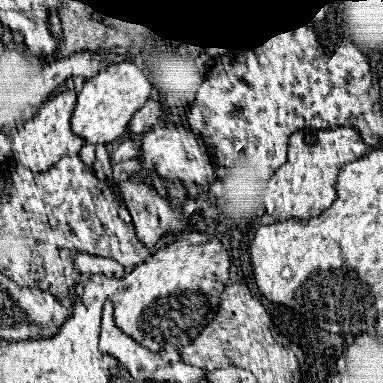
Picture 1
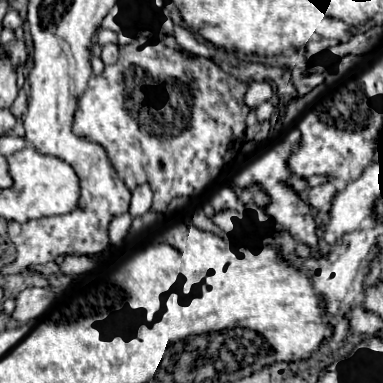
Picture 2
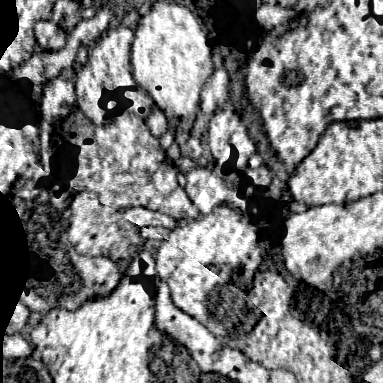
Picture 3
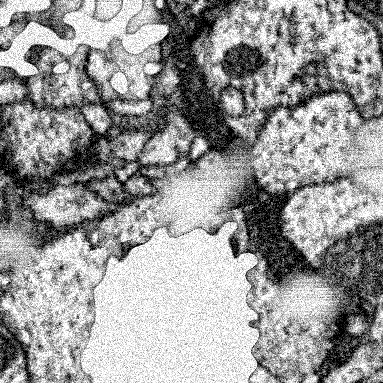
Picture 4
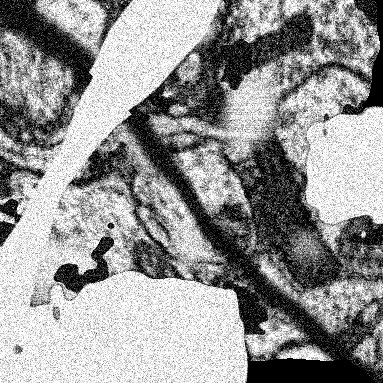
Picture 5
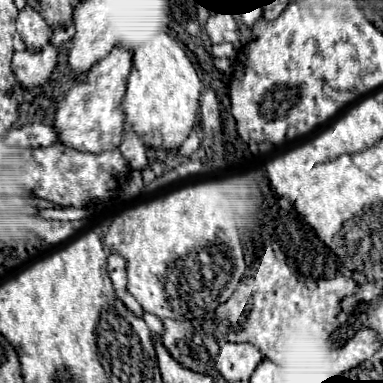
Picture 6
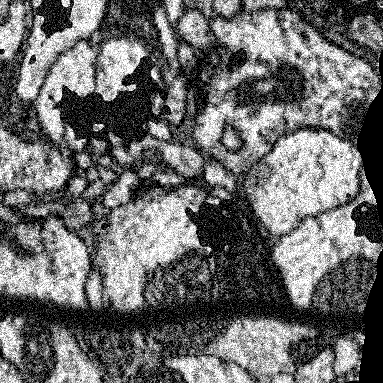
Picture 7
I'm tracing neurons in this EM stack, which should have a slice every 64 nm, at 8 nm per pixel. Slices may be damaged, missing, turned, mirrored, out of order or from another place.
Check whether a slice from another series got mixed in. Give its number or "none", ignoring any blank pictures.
2

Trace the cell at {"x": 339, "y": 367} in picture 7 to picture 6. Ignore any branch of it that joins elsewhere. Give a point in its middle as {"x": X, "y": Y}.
{"x": 382, "y": 320}

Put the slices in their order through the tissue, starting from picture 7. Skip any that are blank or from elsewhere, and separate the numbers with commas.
7, 5, 6, 4, 3, 1

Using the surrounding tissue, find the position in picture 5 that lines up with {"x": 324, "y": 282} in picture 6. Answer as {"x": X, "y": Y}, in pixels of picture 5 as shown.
{"x": 320, "y": 290}

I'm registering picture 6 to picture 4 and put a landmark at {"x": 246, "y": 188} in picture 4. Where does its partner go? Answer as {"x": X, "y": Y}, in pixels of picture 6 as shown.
{"x": 262, "y": 196}

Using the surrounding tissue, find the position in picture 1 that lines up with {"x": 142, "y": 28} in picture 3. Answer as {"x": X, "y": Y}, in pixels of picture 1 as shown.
{"x": 88, "y": 85}

